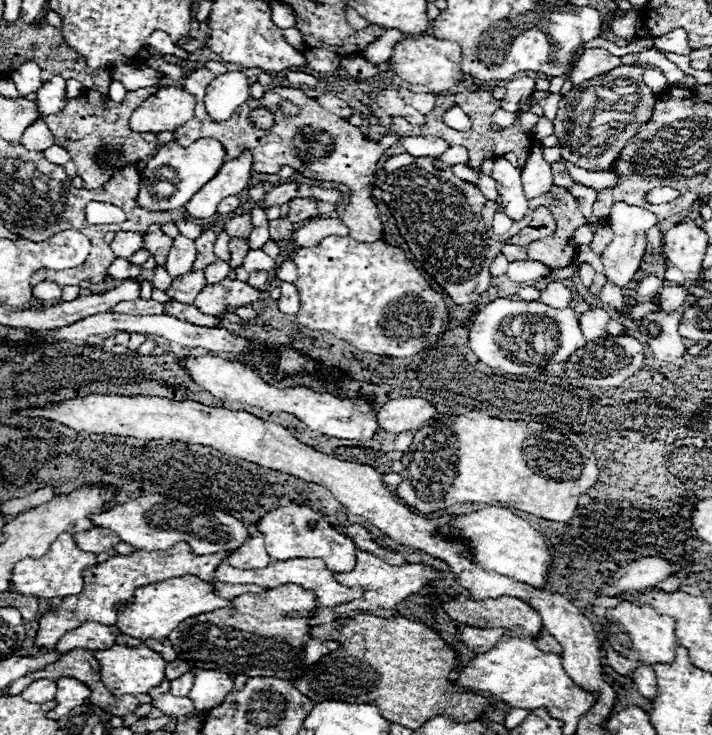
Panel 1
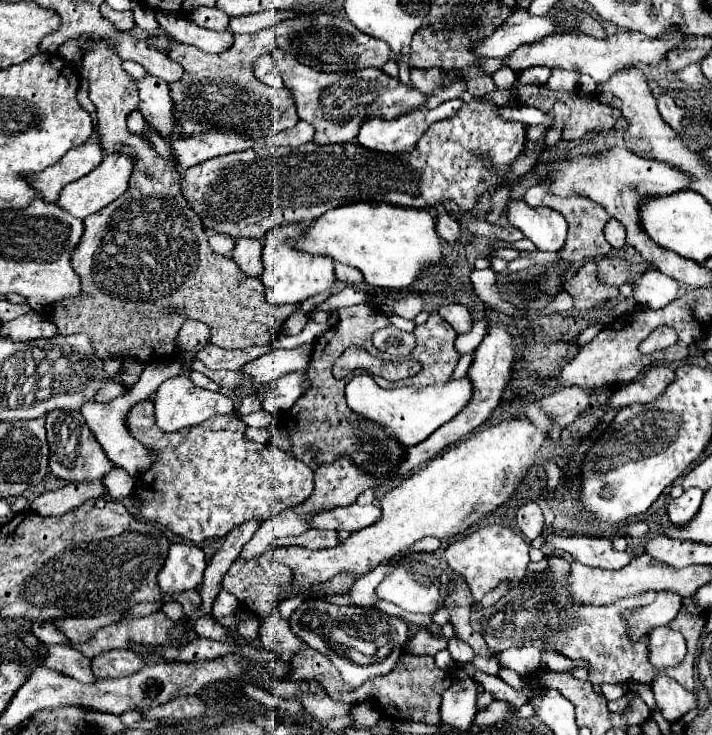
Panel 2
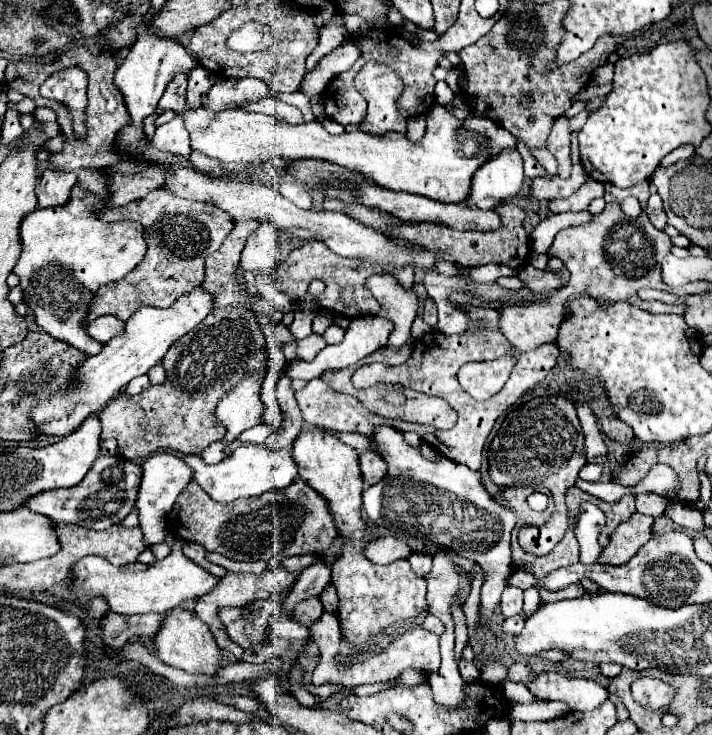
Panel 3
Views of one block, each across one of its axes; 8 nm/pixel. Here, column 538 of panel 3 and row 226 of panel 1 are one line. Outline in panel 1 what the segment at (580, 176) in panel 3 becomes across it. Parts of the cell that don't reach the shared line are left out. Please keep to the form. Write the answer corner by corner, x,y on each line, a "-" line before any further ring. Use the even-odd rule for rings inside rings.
178,220
176,226
178,226
180,234
186,236
186,238
190,238
190,240
196,240
202,234
202,228
196,222
192,222
192,220

